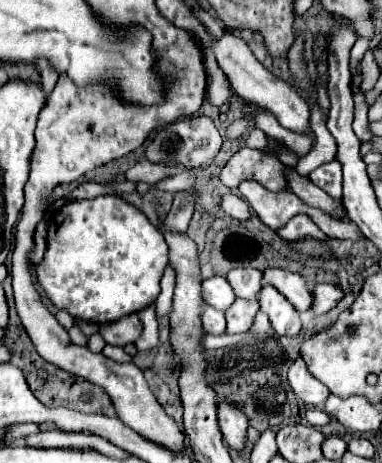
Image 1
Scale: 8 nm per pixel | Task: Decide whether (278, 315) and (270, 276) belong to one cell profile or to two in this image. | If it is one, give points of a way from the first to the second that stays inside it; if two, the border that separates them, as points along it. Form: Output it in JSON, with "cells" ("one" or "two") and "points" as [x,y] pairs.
{"cells":"two","points":[[263,283],[268,283],[275,287],[300,314]]}

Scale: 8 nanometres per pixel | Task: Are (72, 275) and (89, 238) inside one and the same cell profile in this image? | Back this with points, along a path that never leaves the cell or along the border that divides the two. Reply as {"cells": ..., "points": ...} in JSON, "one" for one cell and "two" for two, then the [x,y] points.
{"cells":"one","points":[[78,255]]}

